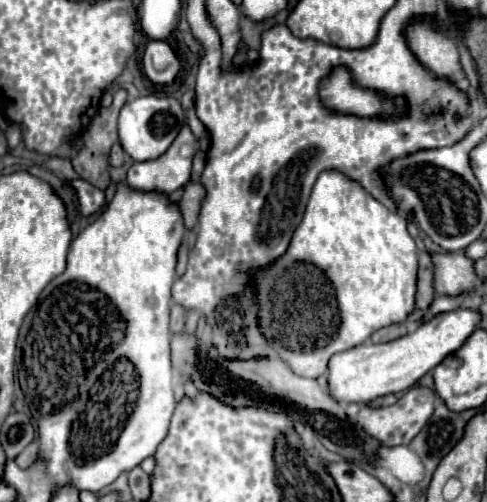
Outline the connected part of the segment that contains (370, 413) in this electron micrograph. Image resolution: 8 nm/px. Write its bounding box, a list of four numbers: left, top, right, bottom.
[358,387,434,447]

